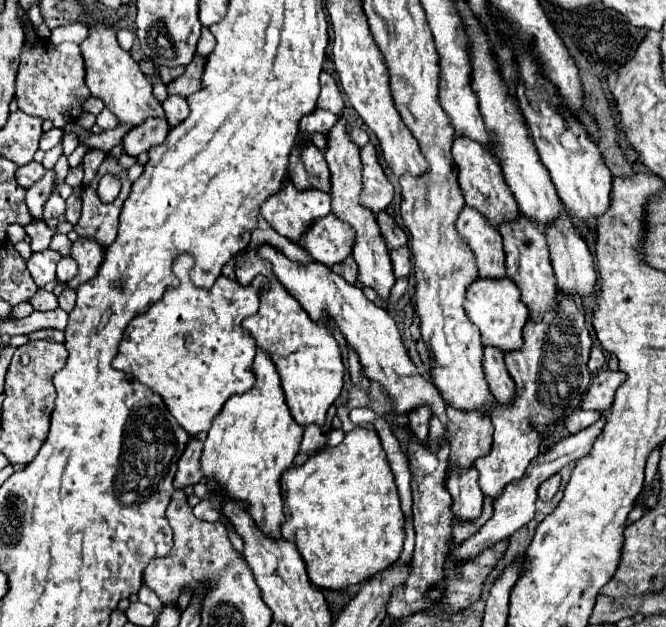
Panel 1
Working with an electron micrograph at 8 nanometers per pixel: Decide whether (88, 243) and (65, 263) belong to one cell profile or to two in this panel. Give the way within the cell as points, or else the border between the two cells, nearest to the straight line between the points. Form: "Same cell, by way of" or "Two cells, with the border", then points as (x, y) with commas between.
Two cells, with the border (65, 285), (67, 282), (69, 282), (70, 279), (73, 279), (77, 274), (79, 274), (79, 265), (76, 265), (76, 260), (70, 255)

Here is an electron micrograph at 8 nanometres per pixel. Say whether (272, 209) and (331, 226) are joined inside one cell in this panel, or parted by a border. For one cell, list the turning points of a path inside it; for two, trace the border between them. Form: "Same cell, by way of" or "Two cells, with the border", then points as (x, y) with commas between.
Two cells, with the border (298, 243), (302, 233), (310, 229), (310, 225), (314, 221), (331, 213)

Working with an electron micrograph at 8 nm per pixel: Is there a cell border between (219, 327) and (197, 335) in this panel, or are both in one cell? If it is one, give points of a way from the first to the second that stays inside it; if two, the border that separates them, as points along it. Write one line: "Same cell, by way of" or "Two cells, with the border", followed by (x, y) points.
Same cell, by way of (210, 338)

